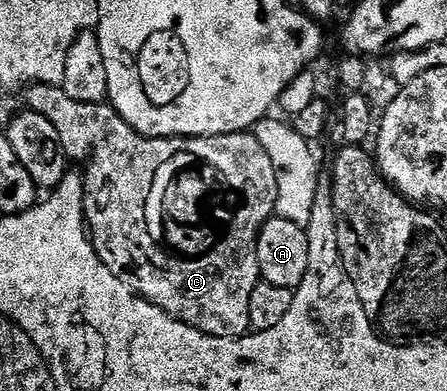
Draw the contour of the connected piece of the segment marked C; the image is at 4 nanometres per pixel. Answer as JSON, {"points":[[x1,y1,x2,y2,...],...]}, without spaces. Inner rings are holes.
{"points":[[31,84,25,93,26,101,30,104,27,106,33,112,44,115,44,119,48,119,52,127,56,127,58,142,62,144,62,151,67,158,71,162,86,161,82,186,82,211,85,224,88,226,88,236,98,253,98,258,110,269,121,271,123,274,138,273,137,292,150,299,160,299,162,309,178,321,188,323,194,329,199,329,201,333,207,333,209,337,247,336,250,329,248,299,254,286,260,281,260,274,254,260,254,243,258,230,274,213,274,169,270,166,269,155,264,151,264,147,260,147,253,132,229,133,219,137,144,137,134,130,109,103,97,105,68,99,64,90,56,85]]}

